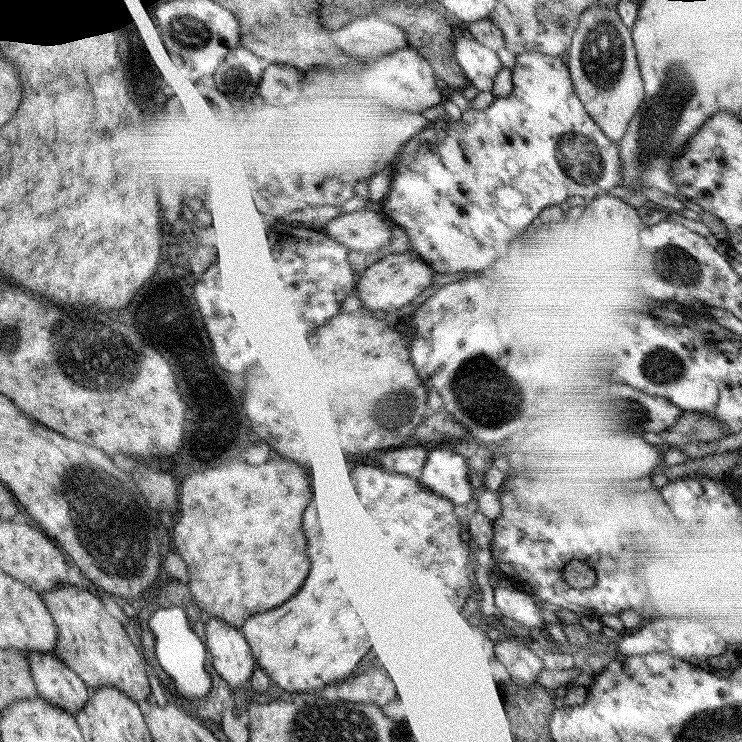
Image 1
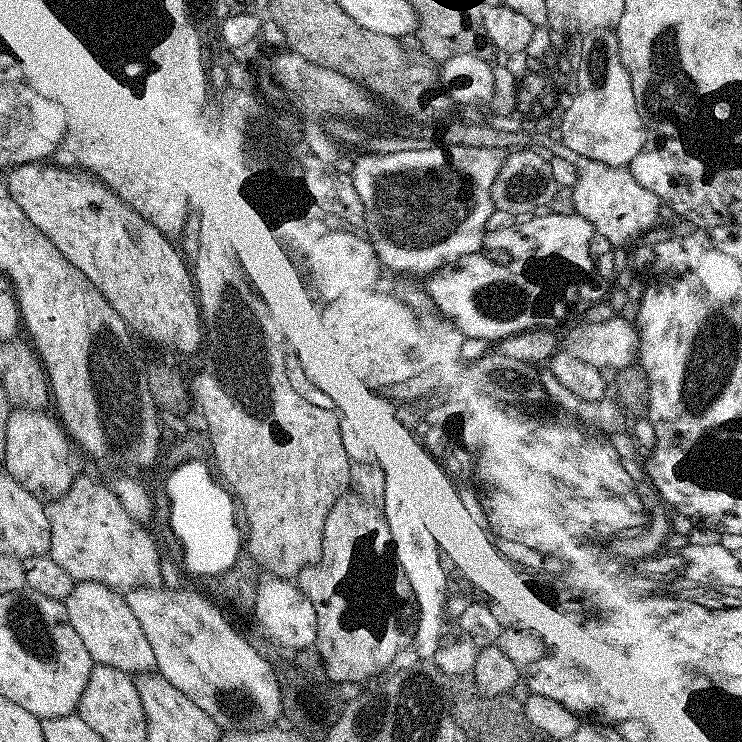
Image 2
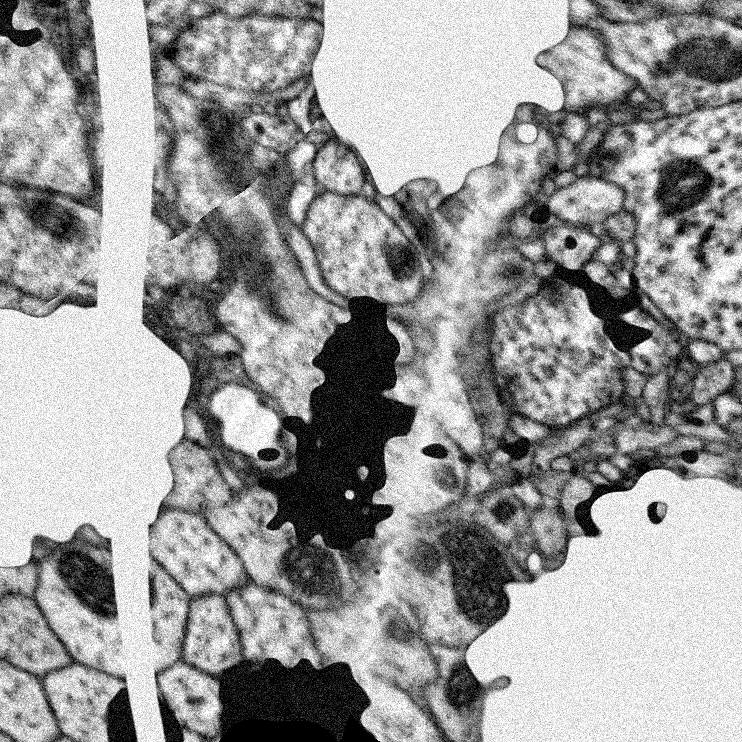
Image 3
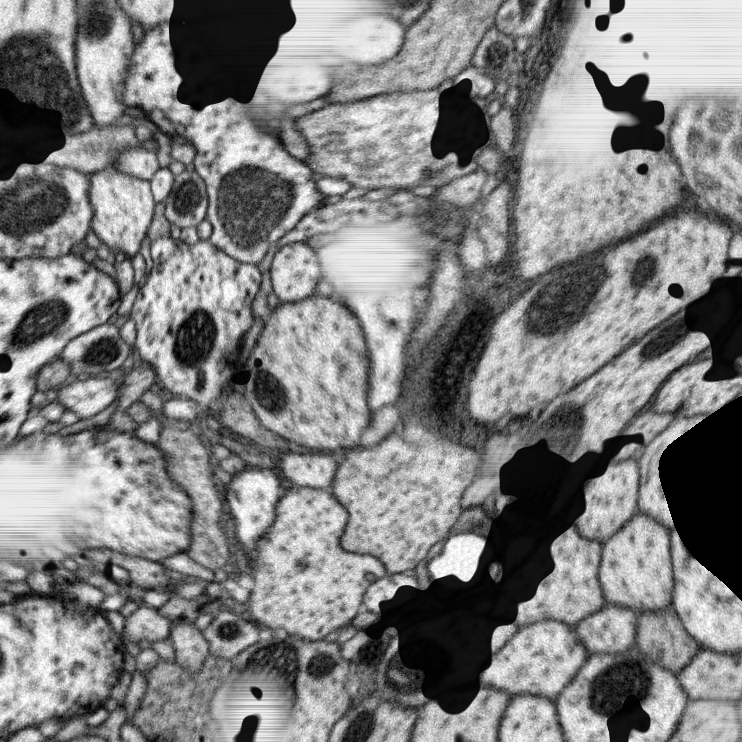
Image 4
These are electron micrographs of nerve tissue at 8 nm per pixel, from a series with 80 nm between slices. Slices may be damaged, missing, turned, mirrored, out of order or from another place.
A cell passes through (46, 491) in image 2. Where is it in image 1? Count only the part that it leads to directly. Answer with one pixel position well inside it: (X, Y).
(18, 549)

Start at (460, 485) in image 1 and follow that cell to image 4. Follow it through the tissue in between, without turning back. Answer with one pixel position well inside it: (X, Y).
(252, 497)

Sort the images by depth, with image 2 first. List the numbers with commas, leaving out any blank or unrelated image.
2, 3, 4, 1

